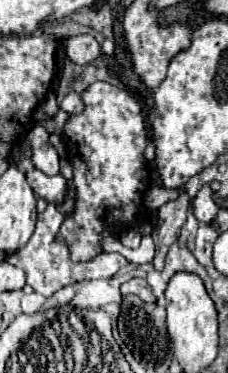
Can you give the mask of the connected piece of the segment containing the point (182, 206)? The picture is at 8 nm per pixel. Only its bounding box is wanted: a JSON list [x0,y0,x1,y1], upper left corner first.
[152,190,190,268]

